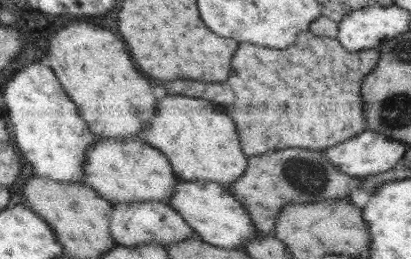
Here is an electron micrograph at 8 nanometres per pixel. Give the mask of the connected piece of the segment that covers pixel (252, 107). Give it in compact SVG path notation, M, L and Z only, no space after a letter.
M300 33L296 43L288 49L264 49L242 43L232 59L232 77L218 85L226 91L222 97L208 97L206 93L212 87L186 79L170 81L164 89L166 93L206 99L222 105L220 111L228 113L236 123L240 147L247 158L274 153L286 147L322 151L366 129L360 87L378 60L378 48L348 51L335 37Z

